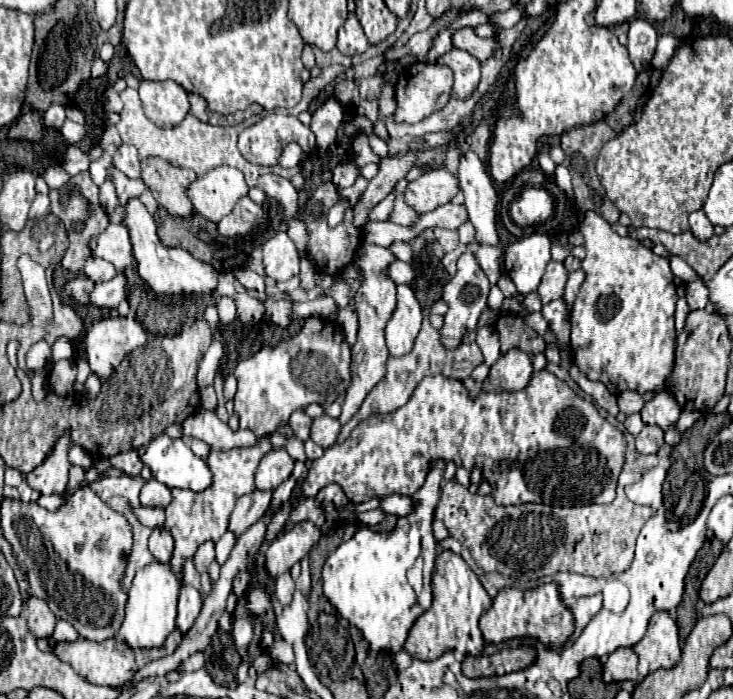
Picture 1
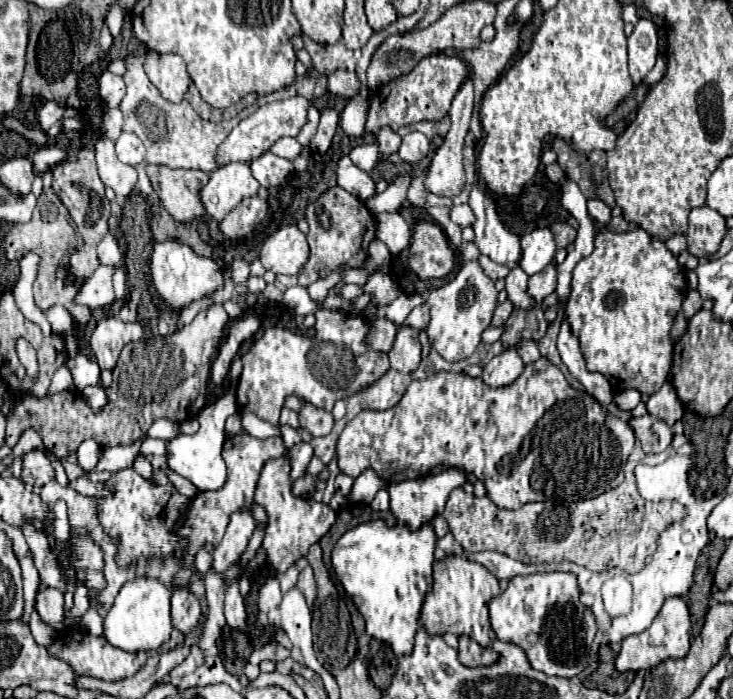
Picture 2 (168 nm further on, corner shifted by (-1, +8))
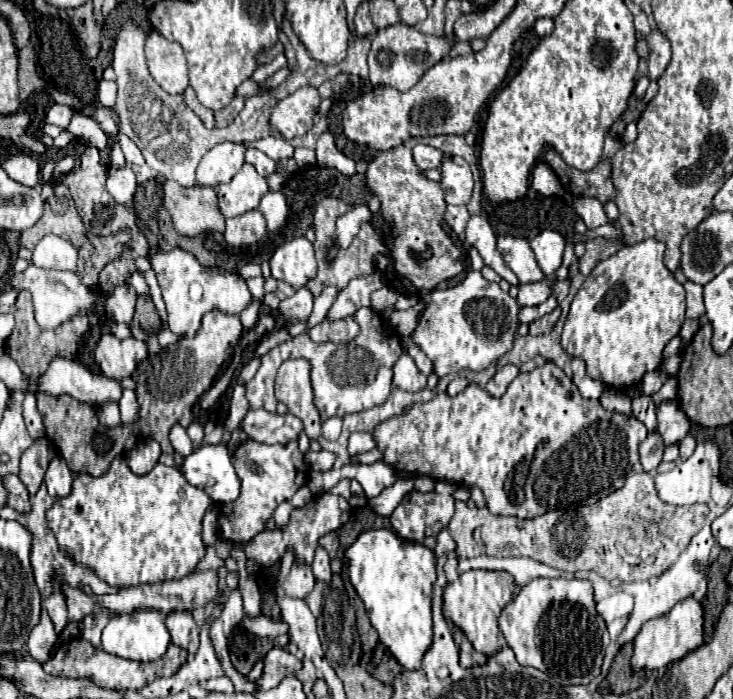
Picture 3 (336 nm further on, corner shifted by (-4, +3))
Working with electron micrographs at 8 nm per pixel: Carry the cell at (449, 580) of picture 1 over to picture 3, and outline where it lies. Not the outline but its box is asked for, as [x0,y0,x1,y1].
[442,570,514,656]

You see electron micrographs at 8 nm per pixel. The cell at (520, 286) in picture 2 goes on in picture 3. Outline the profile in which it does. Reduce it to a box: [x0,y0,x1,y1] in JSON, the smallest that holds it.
[466,214,520,286]

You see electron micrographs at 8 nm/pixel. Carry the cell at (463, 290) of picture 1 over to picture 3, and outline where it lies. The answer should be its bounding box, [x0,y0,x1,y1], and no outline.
[412,270,520,376]

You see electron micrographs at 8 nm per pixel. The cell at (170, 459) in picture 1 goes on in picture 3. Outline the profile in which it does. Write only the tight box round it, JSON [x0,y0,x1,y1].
[180,444,240,504]

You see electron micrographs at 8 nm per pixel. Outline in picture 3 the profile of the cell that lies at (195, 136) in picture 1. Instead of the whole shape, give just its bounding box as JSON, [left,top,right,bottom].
[112,22,238,186]

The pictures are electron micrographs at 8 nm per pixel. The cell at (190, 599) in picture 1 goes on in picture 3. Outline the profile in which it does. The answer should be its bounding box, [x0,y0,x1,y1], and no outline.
[166,610,200,654]

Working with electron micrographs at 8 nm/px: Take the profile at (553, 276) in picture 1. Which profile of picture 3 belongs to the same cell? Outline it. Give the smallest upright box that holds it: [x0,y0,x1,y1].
[516,278,554,306]

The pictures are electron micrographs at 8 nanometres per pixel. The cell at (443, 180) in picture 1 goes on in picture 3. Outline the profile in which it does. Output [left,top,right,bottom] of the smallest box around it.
[440,156,474,204]

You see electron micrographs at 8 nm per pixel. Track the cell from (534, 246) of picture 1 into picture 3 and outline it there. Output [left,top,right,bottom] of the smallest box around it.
[530,230,564,276]

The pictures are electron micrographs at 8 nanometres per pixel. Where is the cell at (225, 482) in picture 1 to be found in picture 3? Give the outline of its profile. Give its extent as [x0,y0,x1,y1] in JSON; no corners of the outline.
[218,440,306,542]

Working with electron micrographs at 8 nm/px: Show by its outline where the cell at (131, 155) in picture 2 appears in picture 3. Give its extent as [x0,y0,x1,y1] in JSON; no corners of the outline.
[118,134,144,166]

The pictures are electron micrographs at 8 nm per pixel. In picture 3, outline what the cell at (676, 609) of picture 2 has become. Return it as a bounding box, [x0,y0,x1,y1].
[630,598,704,672]

